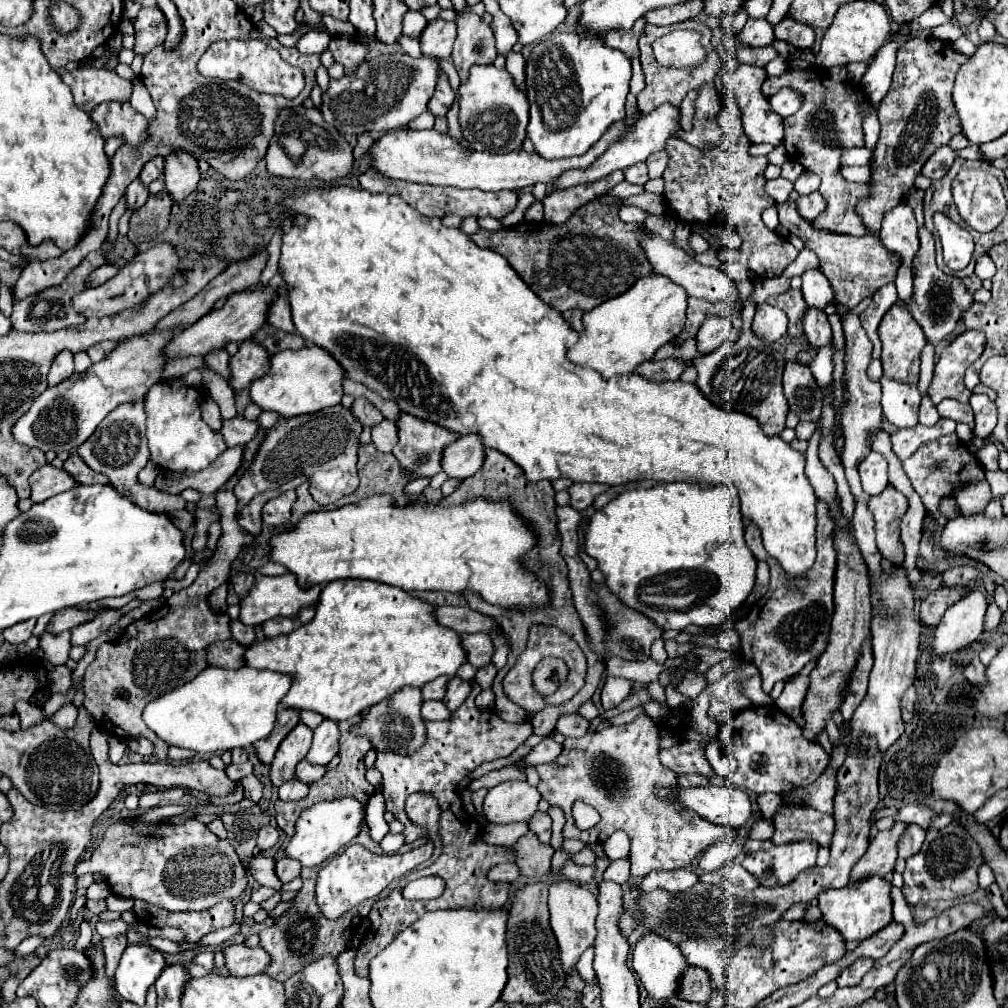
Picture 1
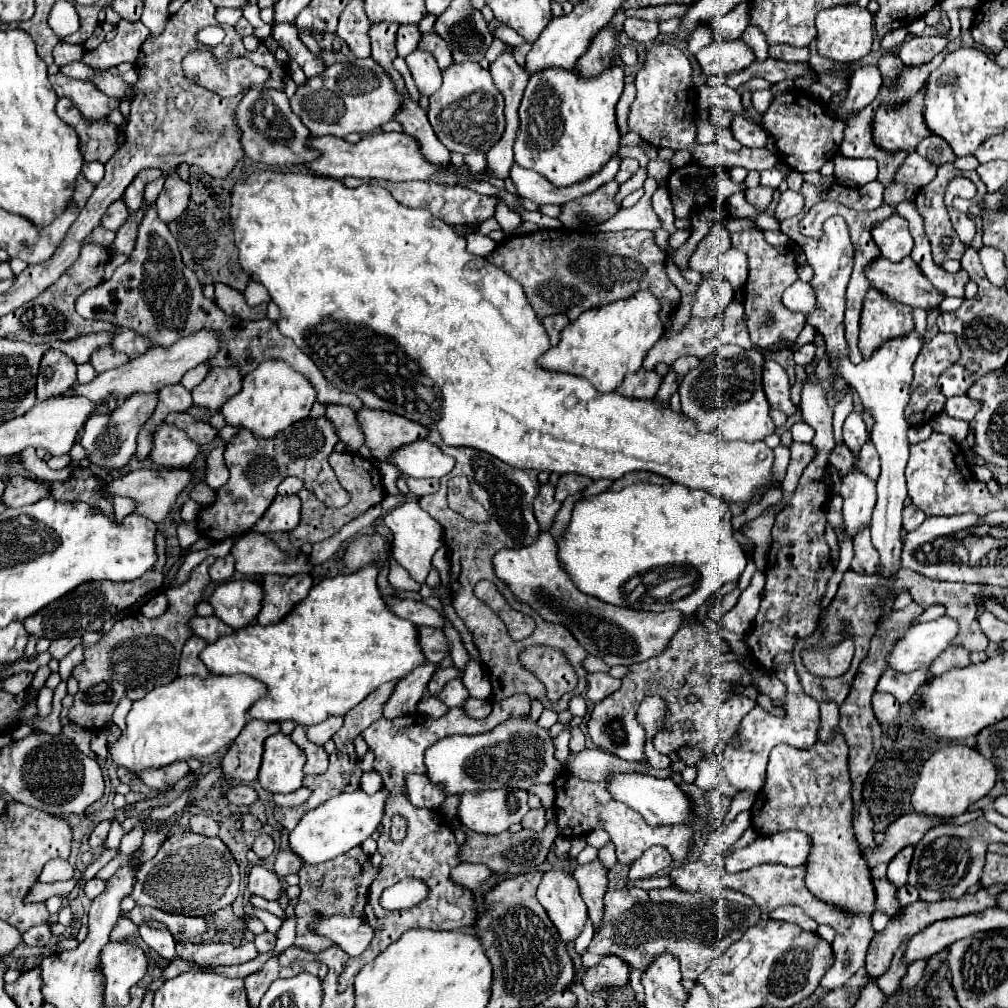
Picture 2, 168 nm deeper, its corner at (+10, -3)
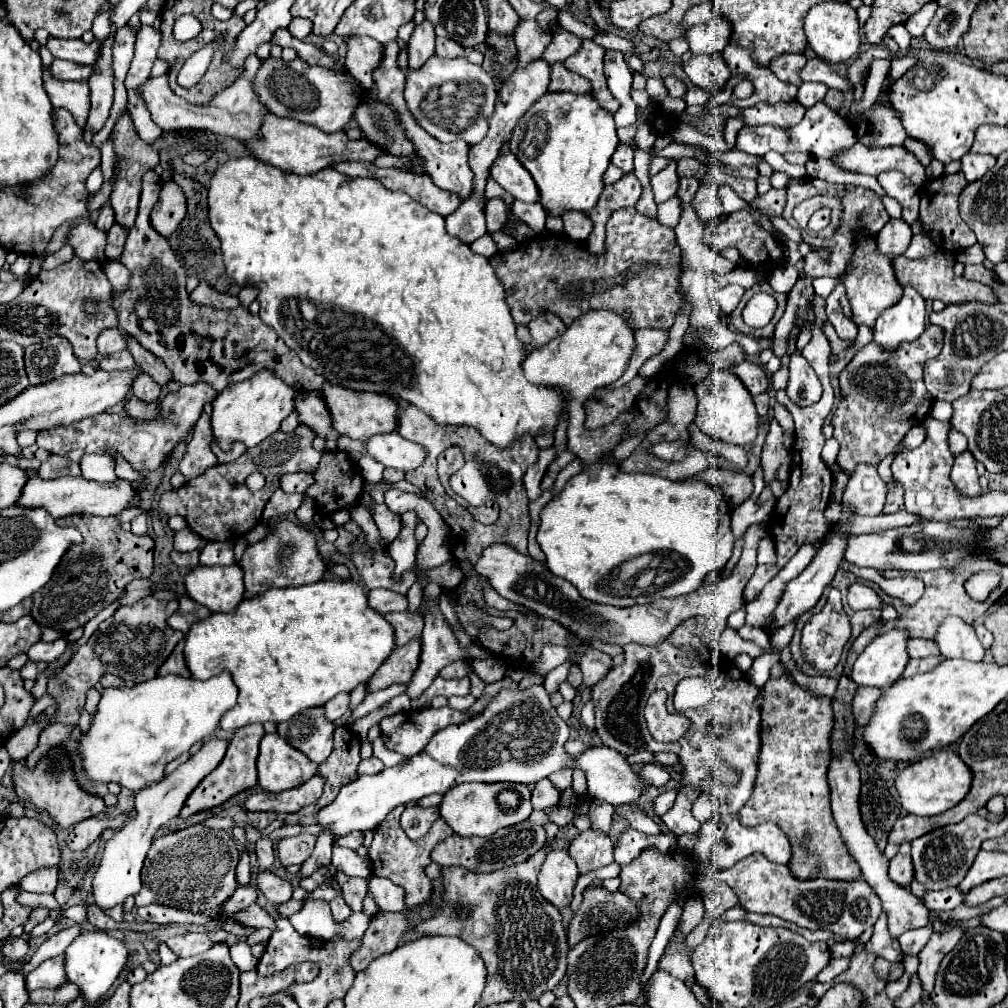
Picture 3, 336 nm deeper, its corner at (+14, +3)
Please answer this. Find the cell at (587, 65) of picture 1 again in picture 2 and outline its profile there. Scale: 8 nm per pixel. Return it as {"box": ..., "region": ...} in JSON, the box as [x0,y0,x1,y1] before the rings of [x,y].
{"box":[515,68,623,186],"region":[[[607,68],[597,78],[577,78],[571,70],[533,74],[519,106],[521,130],[515,140],[515,164],[535,170],[553,186],[571,186],[597,174],[619,150],[615,106],[623,92],[623,70]]]}

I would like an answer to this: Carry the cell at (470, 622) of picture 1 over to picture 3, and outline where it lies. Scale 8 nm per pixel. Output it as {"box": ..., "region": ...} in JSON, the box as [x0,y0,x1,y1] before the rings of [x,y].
{"box":[369,590,409,614],"region":[[[371,590],[369,592],[369,606],[381,614],[389,612],[407,612],[409,602],[405,596],[393,592],[393,590]]]}

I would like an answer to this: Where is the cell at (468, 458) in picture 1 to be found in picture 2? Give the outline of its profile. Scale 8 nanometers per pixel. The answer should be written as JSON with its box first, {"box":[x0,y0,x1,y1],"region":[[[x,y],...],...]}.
{"box":[389,440,455,478],"region":[[[417,440],[401,446],[401,450],[393,450],[389,464],[393,464],[401,476],[415,478],[441,478],[455,466],[453,458],[449,458],[445,452],[441,452],[439,446],[433,446],[427,440]]]}

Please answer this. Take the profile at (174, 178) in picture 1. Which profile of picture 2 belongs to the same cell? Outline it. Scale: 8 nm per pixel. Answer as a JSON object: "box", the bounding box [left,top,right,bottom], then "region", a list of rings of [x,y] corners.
{"box":[157,174,189,224],"region":[[[177,174],[167,176],[165,188],[157,198],[159,220],[171,224],[187,210],[187,204],[189,204],[189,182],[183,182]]]}

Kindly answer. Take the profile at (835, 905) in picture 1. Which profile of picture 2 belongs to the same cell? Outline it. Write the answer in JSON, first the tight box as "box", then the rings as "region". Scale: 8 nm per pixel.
{"box":[751,728,875,914],"region":[[[835,728],[835,734],[829,742],[817,742],[813,748],[793,748],[789,744],[779,744],[771,750],[769,766],[767,766],[767,780],[761,792],[755,798],[755,804],[751,808],[751,826],[757,832],[781,832],[787,828],[801,830],[811,836],[811,854],[807,858],[807,872],[805,872],[805,884],[811,894],[817,898],[843,906],[851,912],[867,912],[873,914],[875,910],[875,890],[871,882],[871,874],[867,870],[867,862],[861,856],[861,850],[853,838],[851,828],[851,816],[853,816],[853,800],[851,800],[851,782],[849,782],[849,770],[847,770],[847,744],[839,728]]]}

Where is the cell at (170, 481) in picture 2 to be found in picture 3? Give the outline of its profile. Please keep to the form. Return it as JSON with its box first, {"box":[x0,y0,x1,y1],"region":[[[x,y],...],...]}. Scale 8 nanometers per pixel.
{"box":[17,476,137,518],"region":[[[65,476],[57,480],[43,480],[43,478],[31,478],[17,504],[27,506],[27,508],[37,508],[43,506],[49,510],[53,518],[63,518],[69,514],[91,514],[91,516],[119,516],[131,502],[133,496],[137,494],[137,488],[133,482],[117,478],[115,482],[93,482],[83,476]]]}

